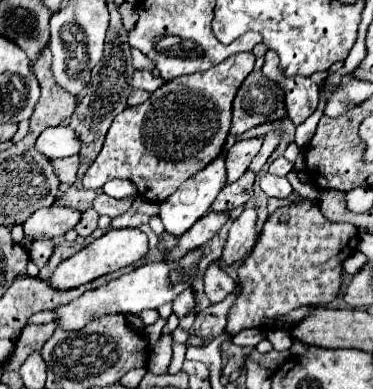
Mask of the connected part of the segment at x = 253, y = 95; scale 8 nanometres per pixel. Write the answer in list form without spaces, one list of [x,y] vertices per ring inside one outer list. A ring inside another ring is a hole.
[[[251,72],[241,84],[233,100],[231,134],[239,136],[245,130],[285,116],[281,88],[267,80],[261,72]]]

